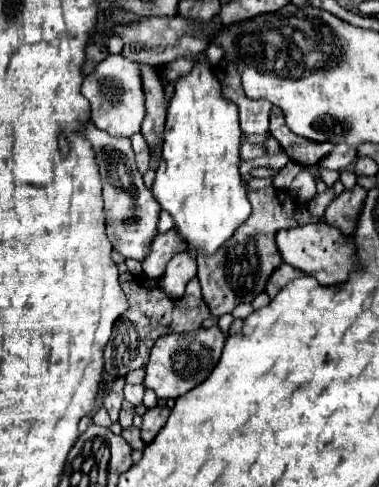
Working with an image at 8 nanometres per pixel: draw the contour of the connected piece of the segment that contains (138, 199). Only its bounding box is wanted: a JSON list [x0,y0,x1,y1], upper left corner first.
[84,122,160,260]

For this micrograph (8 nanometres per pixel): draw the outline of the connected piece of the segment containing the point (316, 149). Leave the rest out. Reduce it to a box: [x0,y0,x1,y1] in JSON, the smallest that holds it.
[270,106,328,166]

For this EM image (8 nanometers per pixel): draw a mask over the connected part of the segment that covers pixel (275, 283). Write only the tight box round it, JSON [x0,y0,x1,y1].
[266,264,304,298]

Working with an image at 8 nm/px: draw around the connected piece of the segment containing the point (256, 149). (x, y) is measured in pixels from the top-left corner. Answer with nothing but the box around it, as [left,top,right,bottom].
[240,142,266,158]

